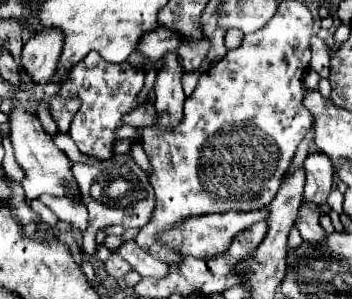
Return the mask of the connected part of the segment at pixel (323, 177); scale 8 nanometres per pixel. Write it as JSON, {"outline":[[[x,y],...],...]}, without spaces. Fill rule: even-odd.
{"outline":[[[314,152],[308,154],[304,160],[306,168],[306,186],[304,186],[304,202],[316,202],[316,204],[326,204],[326,198],[332,190],[332,162],[326,154]]]}

